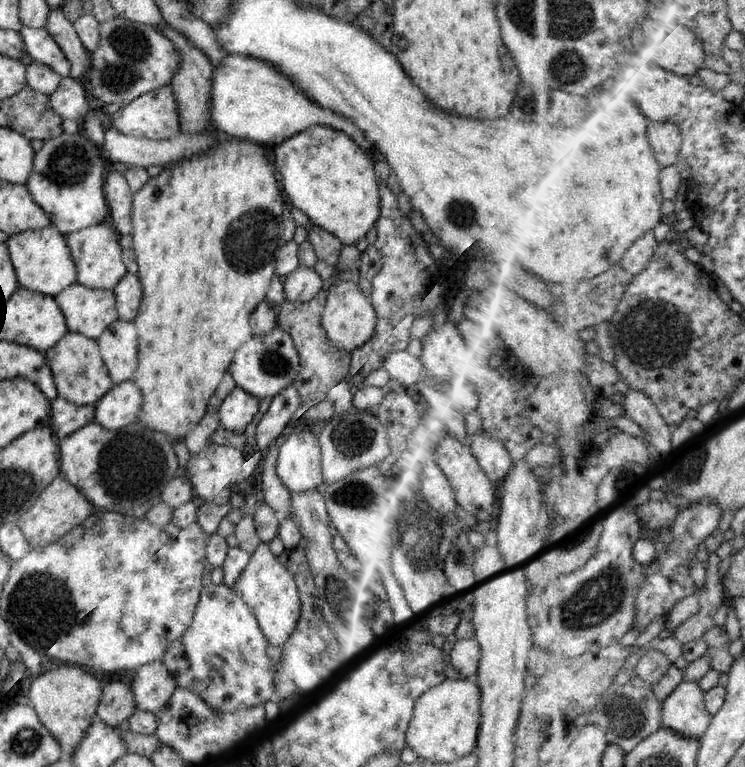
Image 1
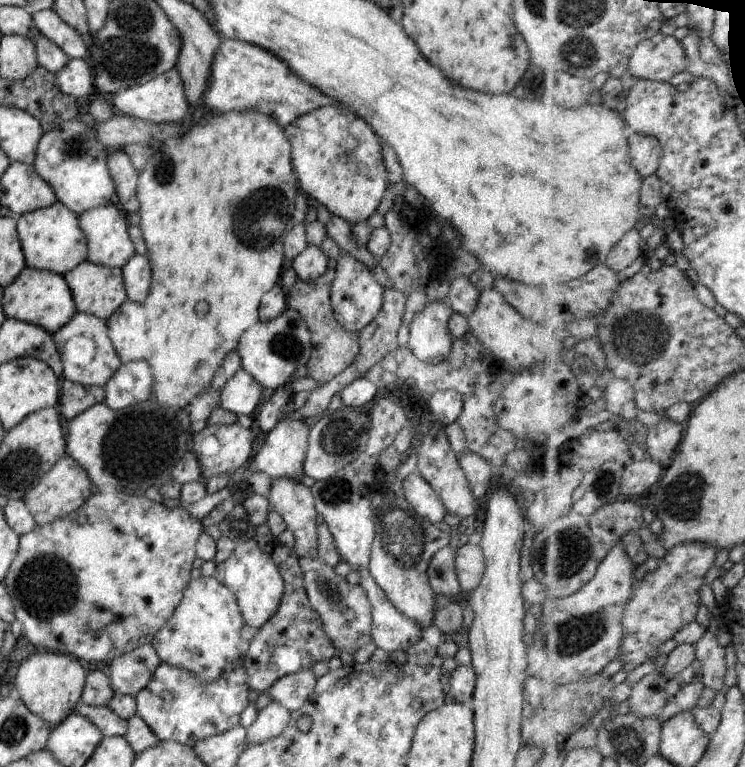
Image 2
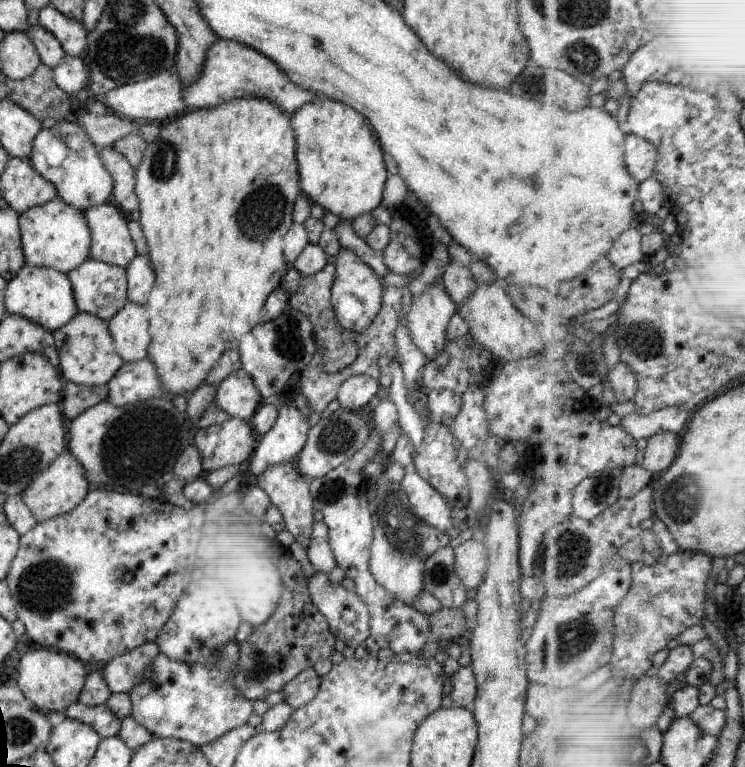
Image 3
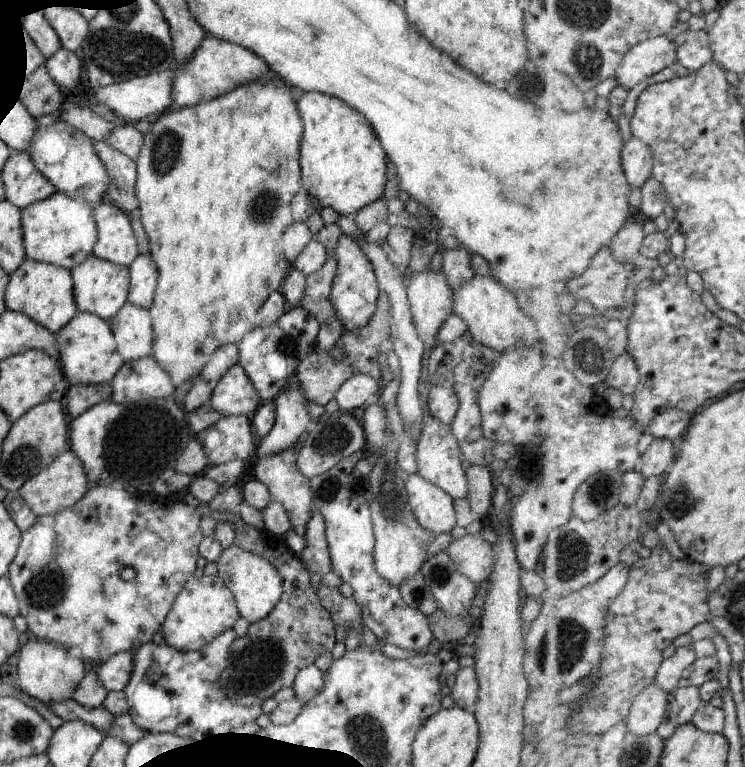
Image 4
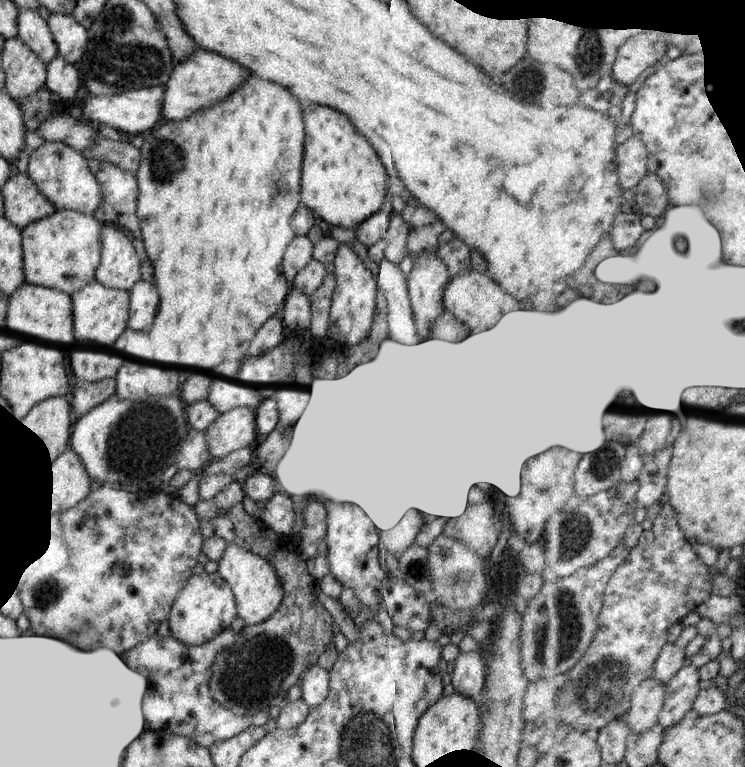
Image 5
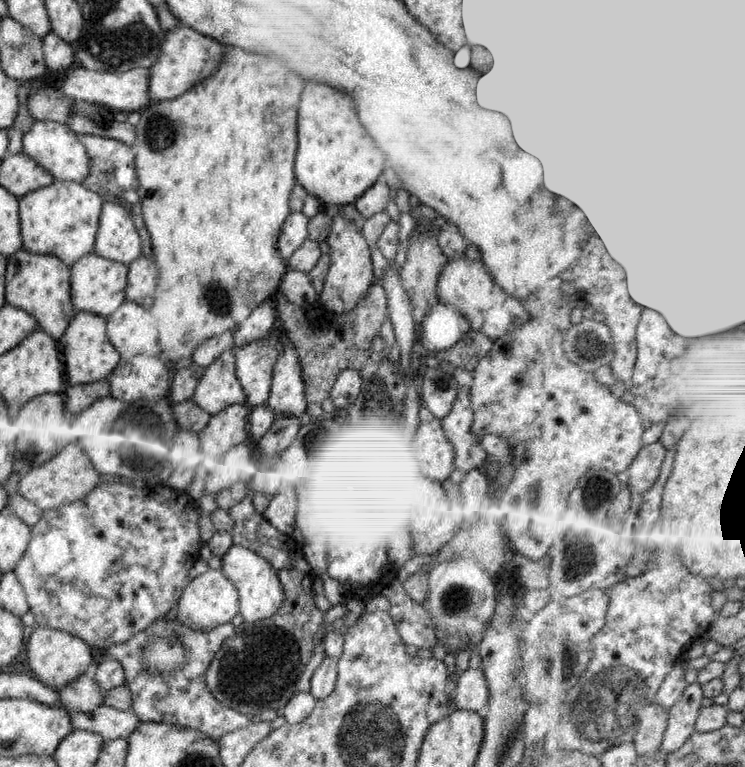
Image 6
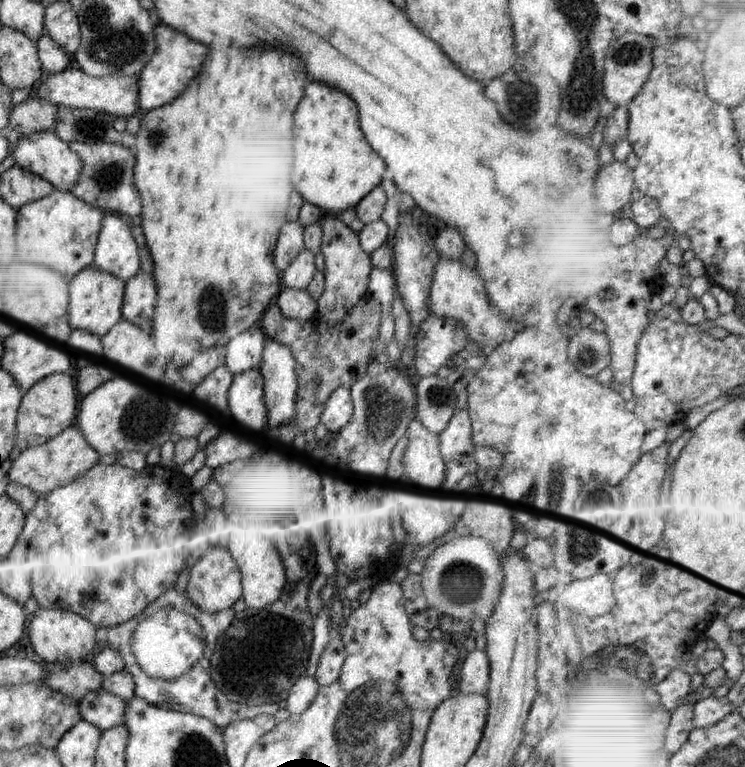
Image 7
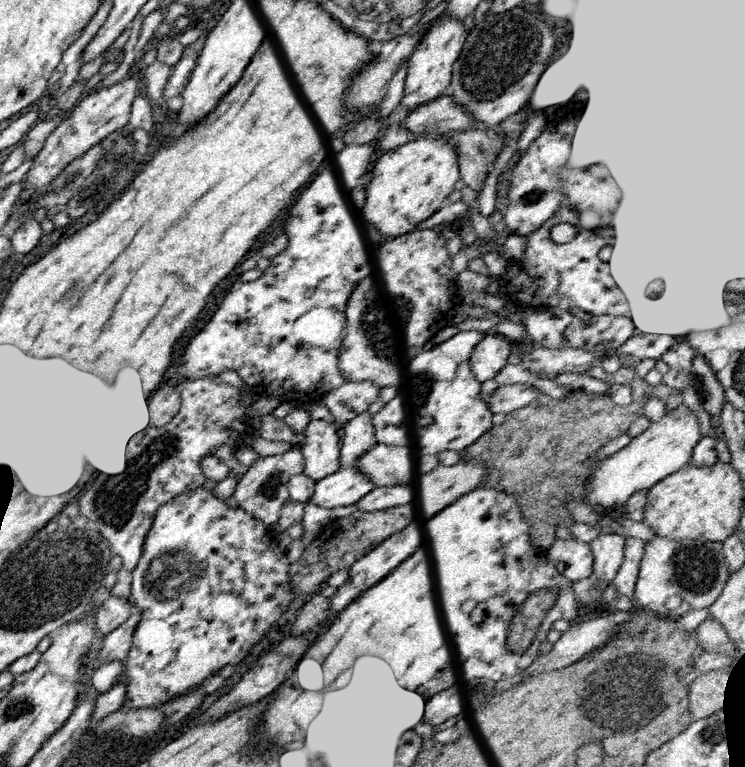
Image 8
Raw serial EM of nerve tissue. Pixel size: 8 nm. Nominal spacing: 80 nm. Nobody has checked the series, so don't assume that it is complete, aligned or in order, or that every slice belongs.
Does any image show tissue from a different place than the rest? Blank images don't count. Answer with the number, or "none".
8

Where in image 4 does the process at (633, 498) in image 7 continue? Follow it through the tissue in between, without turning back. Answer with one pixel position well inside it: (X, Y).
(658, 460)

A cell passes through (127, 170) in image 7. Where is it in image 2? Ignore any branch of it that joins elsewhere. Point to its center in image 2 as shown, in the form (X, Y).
(124, 177)

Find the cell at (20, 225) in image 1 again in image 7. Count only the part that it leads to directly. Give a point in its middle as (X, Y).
(16, 186)

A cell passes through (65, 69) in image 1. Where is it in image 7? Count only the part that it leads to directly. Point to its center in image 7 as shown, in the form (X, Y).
(61, 24)

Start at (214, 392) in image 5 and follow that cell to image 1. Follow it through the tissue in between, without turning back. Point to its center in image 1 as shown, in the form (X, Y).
(235, 413)

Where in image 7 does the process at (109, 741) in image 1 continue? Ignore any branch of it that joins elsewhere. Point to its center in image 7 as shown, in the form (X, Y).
(78, 748)

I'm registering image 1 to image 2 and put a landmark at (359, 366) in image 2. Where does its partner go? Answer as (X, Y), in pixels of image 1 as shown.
(368, 369)

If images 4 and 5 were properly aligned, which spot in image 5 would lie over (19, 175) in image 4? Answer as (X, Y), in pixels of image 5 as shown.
(18, 198)

